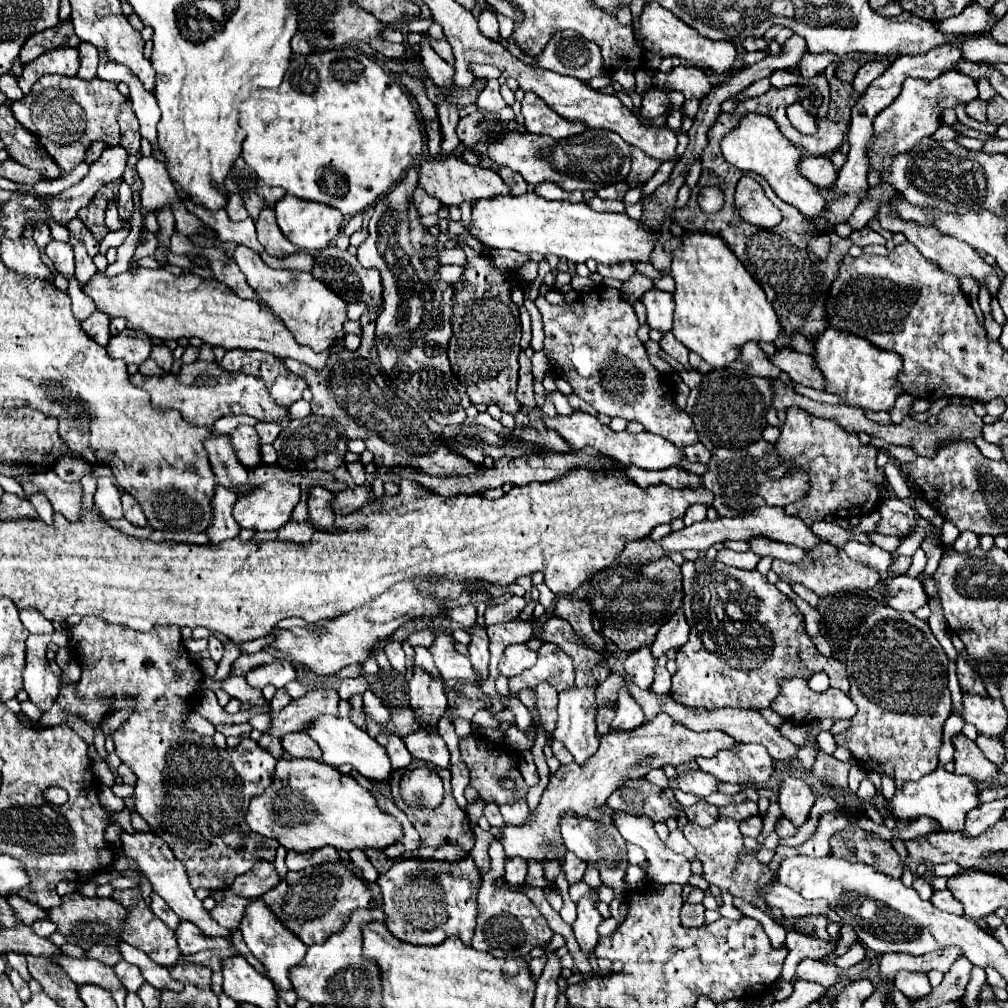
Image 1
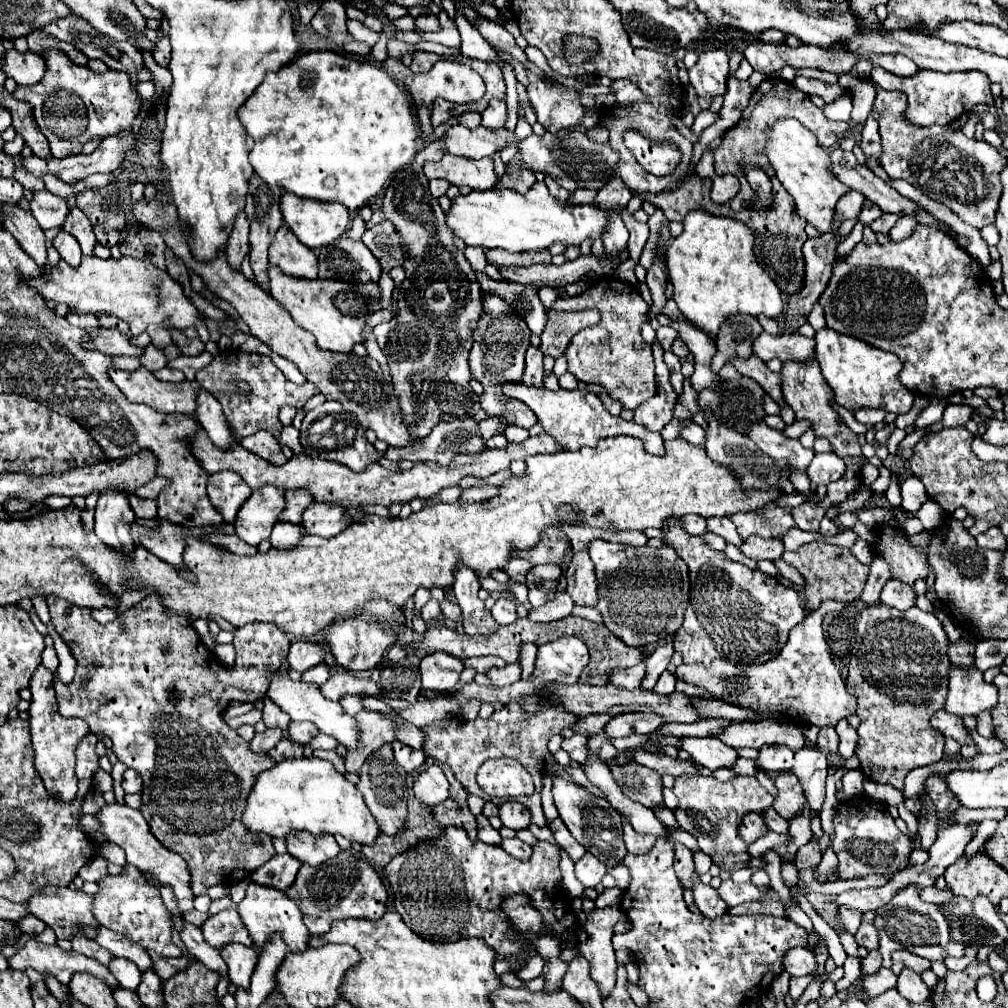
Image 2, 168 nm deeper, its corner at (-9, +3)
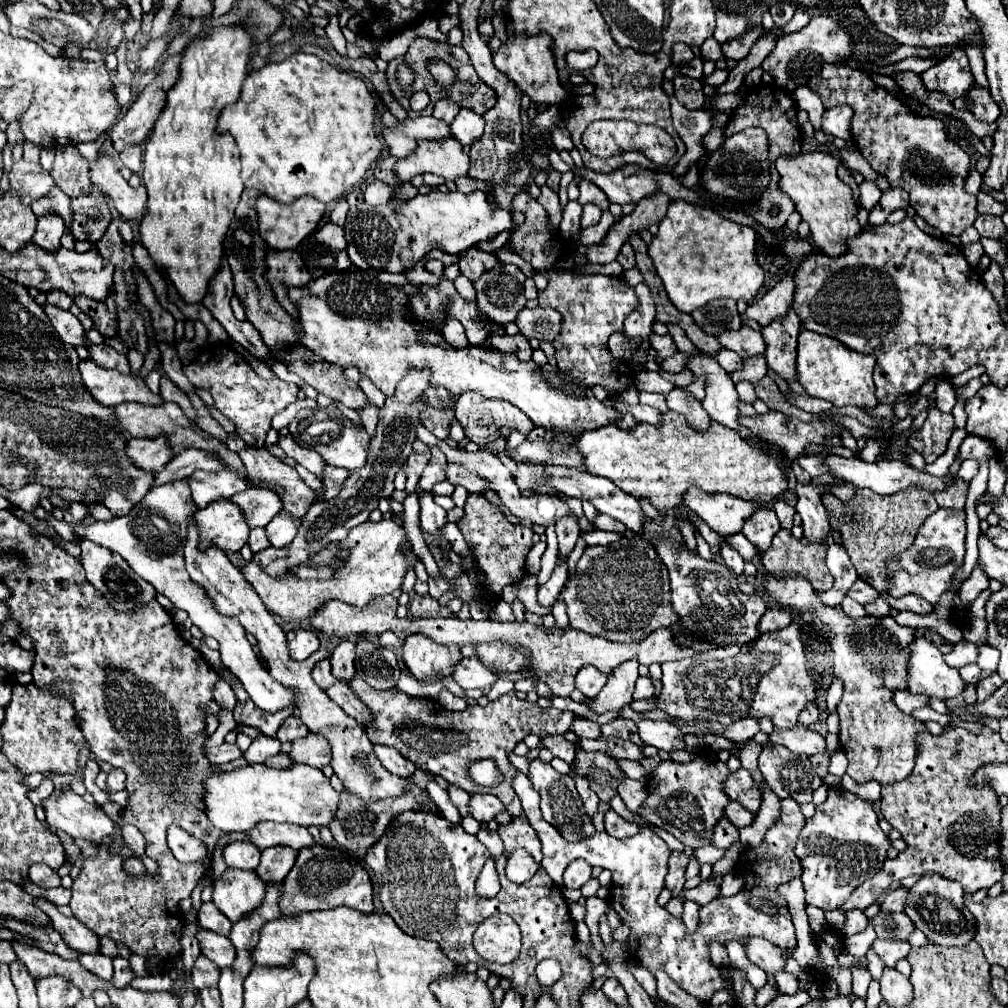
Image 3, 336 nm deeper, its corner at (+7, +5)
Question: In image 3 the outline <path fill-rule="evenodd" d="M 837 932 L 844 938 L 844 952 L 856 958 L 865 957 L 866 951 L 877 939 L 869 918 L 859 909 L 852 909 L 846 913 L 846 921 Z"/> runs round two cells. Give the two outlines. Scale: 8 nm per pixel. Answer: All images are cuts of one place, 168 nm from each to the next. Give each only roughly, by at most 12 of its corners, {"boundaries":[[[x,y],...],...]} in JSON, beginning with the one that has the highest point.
{"boundaries":[[[852,909],[838,928],[841,937],[864,933],[870,920],[864,912]],[[868,925],[864,933],[844,939],[844,952],[856,958],[865,957],[876,939]]]}

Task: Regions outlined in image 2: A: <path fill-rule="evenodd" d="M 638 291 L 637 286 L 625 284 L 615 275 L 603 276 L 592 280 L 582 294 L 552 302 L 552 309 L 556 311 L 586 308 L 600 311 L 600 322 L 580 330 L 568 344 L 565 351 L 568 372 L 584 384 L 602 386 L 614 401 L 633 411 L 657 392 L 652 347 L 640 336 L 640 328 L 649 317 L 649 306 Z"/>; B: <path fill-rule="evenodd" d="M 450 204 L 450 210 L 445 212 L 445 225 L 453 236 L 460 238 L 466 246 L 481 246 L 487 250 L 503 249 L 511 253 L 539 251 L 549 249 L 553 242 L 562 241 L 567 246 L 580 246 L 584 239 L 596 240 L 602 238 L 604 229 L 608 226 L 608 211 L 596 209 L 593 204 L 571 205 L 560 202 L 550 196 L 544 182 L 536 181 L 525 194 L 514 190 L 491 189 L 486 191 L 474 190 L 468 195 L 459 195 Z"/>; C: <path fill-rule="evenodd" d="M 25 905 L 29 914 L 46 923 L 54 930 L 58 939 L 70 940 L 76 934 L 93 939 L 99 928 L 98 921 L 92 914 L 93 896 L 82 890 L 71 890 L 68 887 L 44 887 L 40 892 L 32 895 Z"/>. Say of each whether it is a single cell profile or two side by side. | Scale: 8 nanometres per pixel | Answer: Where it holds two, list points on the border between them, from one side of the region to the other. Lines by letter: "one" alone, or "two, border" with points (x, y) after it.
A: one
B: one
C: one

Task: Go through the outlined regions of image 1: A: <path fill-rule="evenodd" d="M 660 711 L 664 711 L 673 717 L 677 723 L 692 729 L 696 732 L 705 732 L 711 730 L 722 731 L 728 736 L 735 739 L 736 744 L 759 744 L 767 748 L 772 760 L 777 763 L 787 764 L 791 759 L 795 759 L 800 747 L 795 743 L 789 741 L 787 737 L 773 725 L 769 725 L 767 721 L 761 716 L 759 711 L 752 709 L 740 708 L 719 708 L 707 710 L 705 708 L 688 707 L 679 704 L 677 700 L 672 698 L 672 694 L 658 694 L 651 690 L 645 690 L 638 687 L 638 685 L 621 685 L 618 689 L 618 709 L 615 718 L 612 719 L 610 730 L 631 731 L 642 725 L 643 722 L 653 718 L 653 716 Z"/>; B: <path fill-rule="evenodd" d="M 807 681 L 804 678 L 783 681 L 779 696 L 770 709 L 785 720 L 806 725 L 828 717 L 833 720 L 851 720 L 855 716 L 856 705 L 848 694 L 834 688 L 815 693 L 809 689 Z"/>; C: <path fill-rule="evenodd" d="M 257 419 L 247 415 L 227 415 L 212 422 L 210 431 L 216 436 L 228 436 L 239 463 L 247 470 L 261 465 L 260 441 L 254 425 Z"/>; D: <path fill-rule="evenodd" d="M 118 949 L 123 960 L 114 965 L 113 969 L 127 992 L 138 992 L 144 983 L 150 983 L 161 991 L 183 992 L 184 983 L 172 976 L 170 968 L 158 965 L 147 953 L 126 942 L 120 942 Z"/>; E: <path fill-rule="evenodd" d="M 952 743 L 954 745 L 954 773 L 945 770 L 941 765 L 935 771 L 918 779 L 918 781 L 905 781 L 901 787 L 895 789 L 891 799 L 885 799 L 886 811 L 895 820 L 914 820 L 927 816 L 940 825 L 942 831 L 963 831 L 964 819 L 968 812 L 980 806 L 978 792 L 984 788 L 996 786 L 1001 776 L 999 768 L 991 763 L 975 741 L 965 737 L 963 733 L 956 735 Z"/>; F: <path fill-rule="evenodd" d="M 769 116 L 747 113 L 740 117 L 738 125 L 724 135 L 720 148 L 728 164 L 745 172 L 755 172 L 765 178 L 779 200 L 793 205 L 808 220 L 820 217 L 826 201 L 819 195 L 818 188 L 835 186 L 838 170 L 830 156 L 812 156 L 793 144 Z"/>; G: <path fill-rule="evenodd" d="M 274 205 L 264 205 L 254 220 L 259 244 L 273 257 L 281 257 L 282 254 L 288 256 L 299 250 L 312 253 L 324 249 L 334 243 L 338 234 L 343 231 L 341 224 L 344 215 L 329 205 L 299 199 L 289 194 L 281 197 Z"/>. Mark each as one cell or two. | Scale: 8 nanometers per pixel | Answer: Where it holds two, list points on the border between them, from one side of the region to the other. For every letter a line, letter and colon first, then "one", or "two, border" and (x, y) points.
A: two, border (627, 685), (630, 694), (646, 719)
B: one
C: two, border (253, 426), (241, 423), (233, 428), (228, 435)
D: two, border (123, 960), (134, 964), (140, 970), (146, 982)
E: two, border (954, 773), (965, 775), (979, 790)
F: two, border (803, 153), (798, 160), (797, 169), (818, 187)
G: two, border (274, 207), (275, 222), (278, 225), (278, 229), (299, 249)

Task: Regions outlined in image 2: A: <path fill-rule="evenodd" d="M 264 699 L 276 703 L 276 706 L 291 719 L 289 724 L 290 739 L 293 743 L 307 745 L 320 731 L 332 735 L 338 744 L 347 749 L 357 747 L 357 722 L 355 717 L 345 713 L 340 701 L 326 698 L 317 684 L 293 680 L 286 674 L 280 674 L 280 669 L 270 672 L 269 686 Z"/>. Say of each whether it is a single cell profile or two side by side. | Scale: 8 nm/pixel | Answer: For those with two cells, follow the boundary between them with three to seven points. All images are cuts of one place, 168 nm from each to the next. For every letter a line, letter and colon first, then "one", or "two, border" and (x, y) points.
A: two, border (291, 721), (311, 721), (318, 731)

